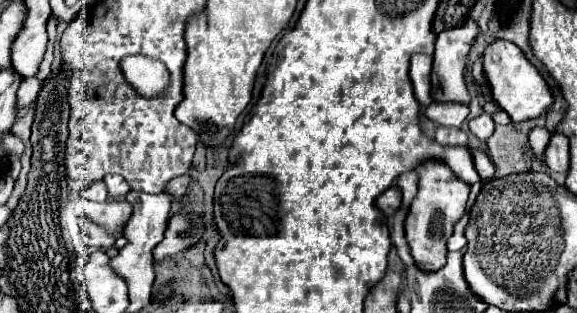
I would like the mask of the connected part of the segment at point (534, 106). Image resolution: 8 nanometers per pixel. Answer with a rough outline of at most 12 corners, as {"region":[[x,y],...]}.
{"region":[[498,39],[484,51],[492,99],[514,123],[554,103],[522,49]]}

